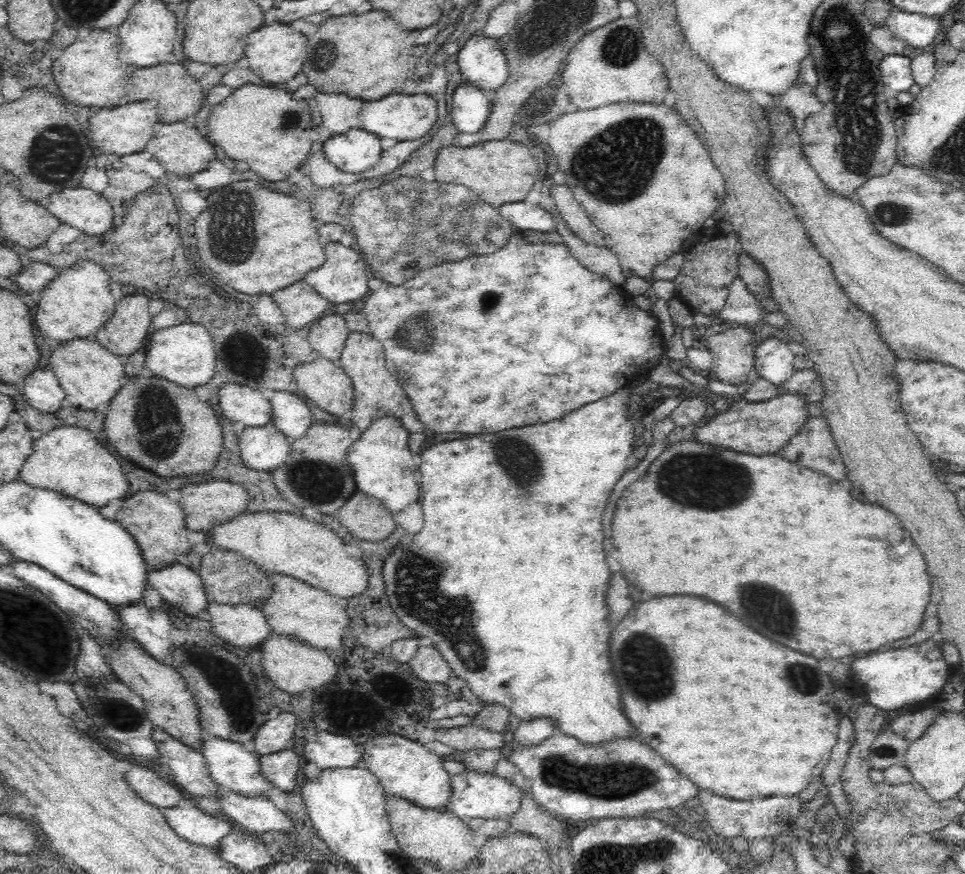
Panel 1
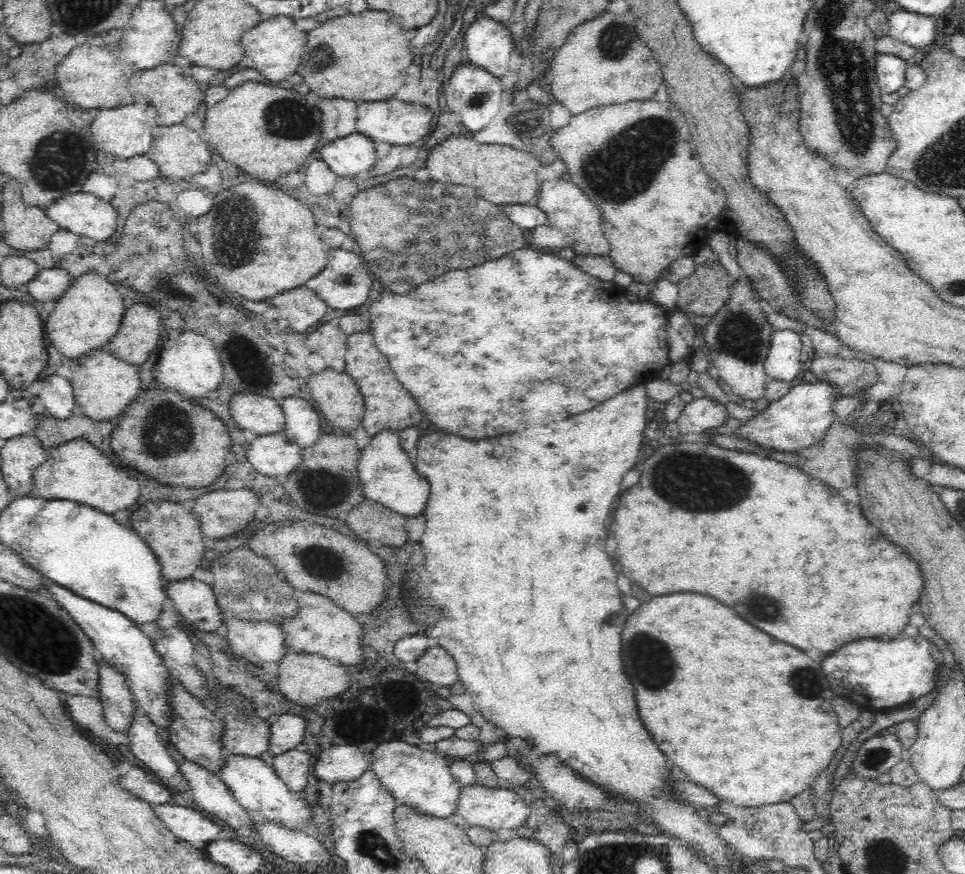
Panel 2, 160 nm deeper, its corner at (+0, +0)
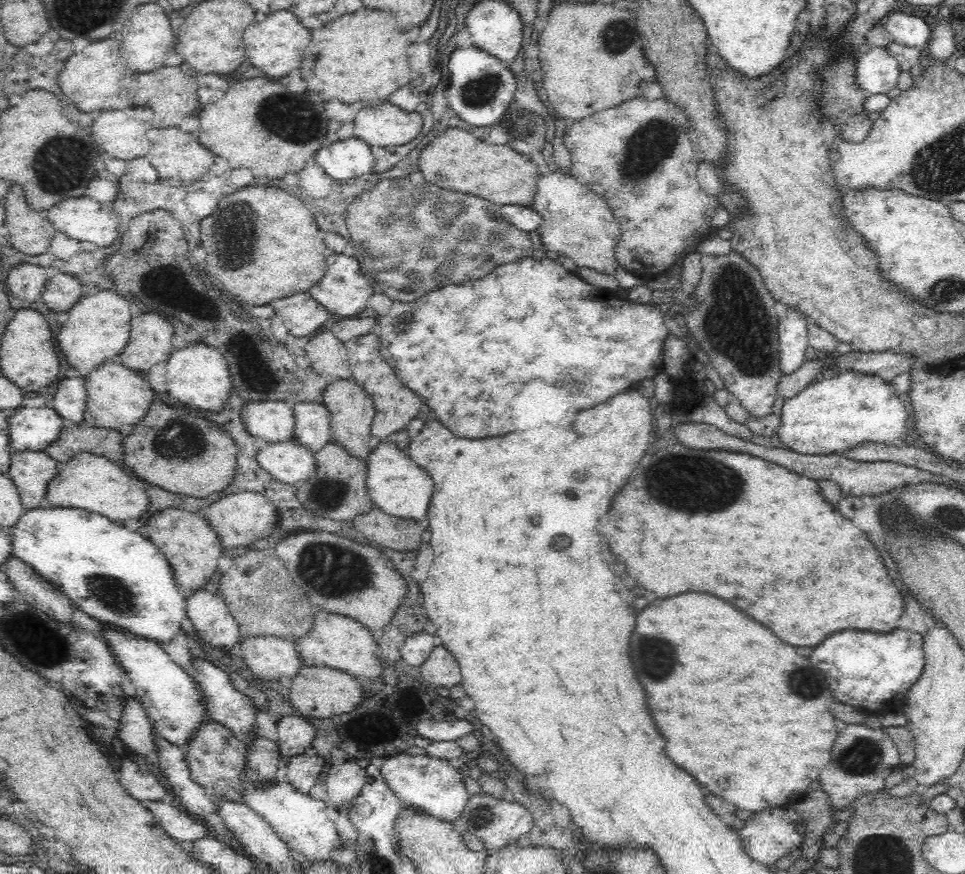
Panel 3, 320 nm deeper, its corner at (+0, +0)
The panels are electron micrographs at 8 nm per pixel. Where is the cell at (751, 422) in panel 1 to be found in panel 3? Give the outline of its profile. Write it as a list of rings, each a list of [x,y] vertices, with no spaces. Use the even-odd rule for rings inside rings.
[[[853,370],[832,371],[820,377],[796,396],[785,400],[780,416],[781,425],[777,430],[778,438],[786,449],[806,455],[841,454],[866,443],[902,446],[902,440],[910,438],[908,434],[910,428],[907,427],[906,420],[912,413],[907,411],[906,401],[899,395],[900,392],[891,382],[886,382],[879,376],[860,374]]]

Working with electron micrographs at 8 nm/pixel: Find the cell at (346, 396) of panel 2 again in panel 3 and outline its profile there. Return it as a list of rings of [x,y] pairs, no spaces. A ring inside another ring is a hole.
[[[332,379],[324,389],[323,405],[331,416],[330,424],[334,442],[342,445],[350,455],[367,462],[373,451],[368,446],[368,442],[371,437],[371,424],[376,414],[372,397],[354,380]]]

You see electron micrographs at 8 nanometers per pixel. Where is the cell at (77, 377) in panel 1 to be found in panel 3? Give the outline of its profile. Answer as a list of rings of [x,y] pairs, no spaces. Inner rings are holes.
[[[117,360],[103,362],[84,379],[88,393],[87,411],[96,419],[96,427],[120,431],[124,425],[137,425],[157,399],[145,374],[130,370]]]

